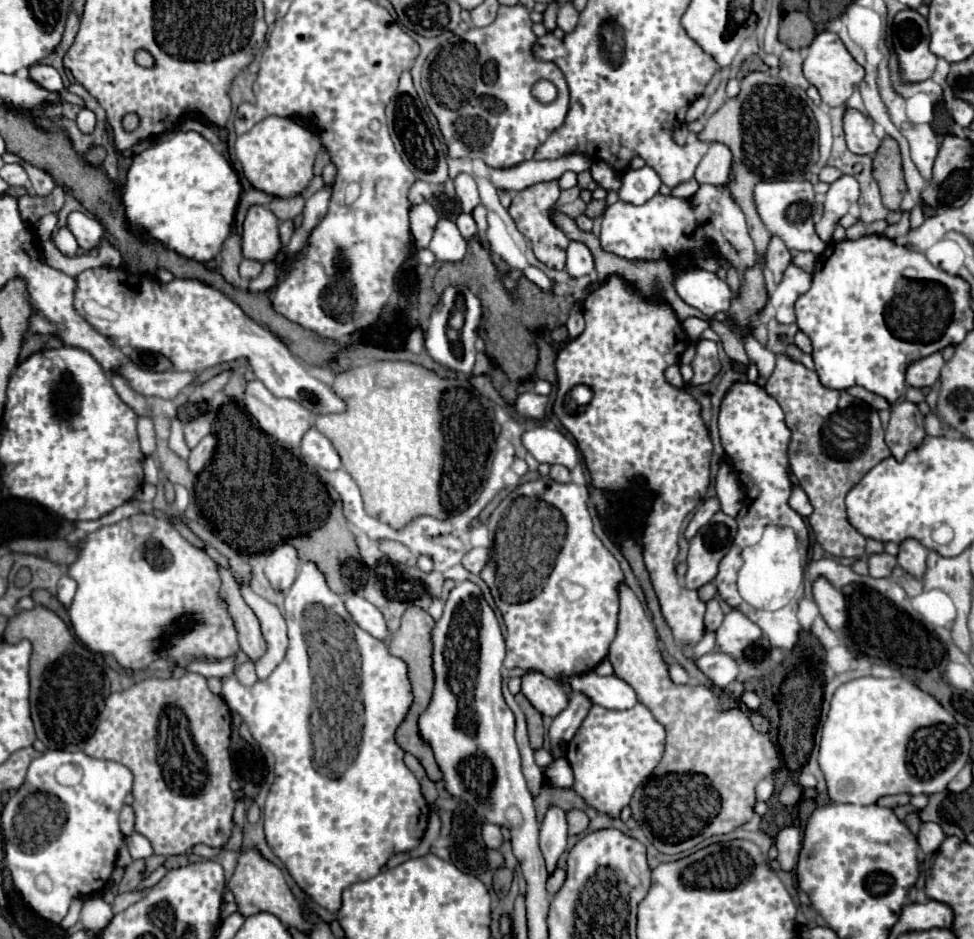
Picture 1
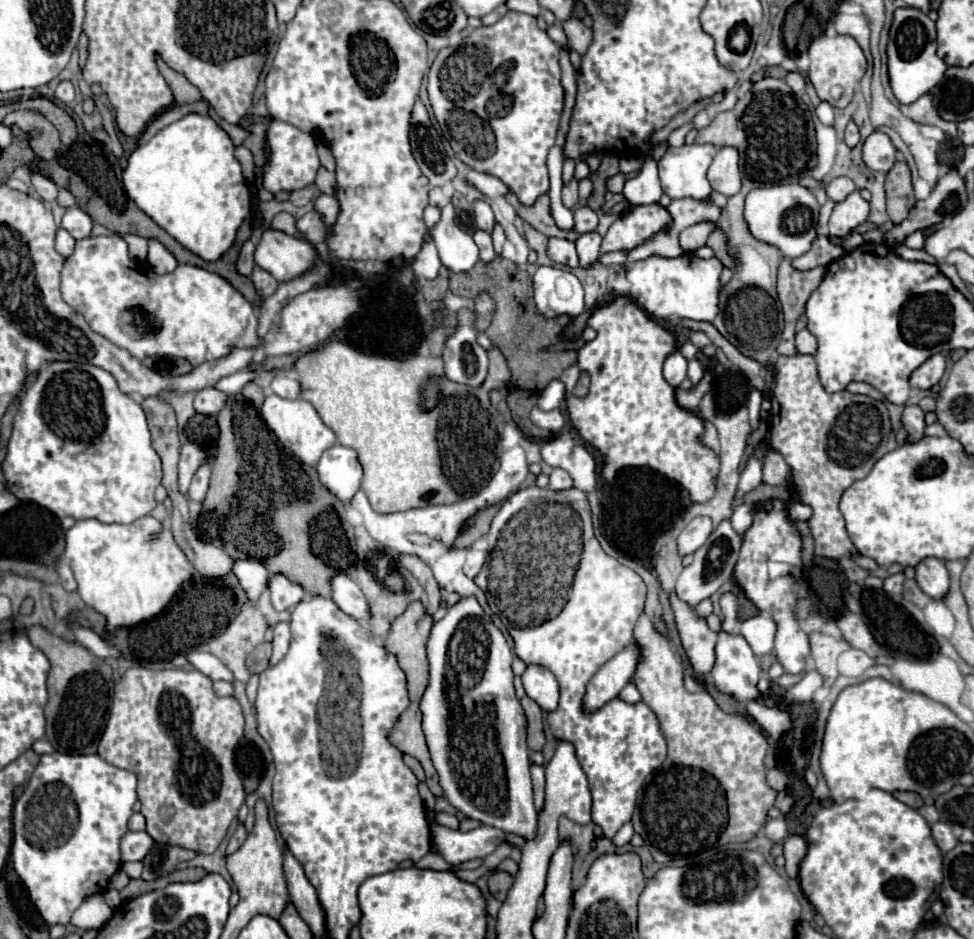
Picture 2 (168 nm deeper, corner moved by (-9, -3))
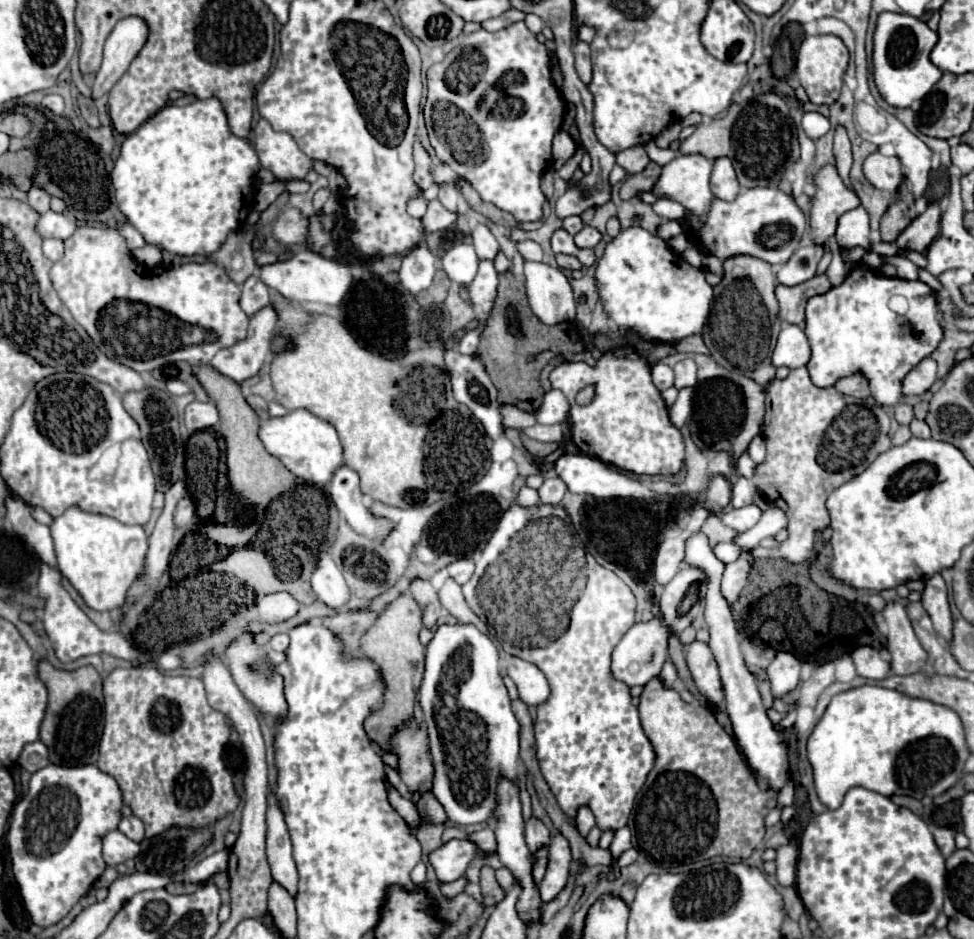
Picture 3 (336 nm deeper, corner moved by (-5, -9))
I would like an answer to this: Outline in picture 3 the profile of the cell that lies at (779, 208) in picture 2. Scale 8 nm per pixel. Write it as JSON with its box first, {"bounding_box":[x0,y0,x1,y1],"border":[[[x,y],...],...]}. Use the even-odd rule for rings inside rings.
{"bounding_box":[685,186,807,264],"border":[[[778,186],[747,188],[733,202],[713,198],[707,212],[695,218],[697,228],[693,234],[693,212],[685,210],[685,226],[689,236],[695,238],[701,252],[719,260],[739,254],[767,260],[769,264],[783,264],[799,248],[799,240],[807,230],[807,218],[795,200],[783,194]]]}

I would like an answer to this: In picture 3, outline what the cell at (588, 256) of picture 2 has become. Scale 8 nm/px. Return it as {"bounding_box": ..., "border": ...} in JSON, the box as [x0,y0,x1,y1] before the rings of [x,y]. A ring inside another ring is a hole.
{"bounding_box":[575,226,603,248],"border":[[[585,226],[585,228],[575,236],[575,242],[577,242],[577,246],[581,246],[581,248],[595,248],[601,238],[603,238],[603,234],[601,234],[597,228]]]}

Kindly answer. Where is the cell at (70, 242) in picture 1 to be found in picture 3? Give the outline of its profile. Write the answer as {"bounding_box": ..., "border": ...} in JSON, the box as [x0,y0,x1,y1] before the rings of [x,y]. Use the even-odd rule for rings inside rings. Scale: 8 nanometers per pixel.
{"bounding_box":[43,238,63,262],"border":[[[55,238],[43,240],[43,254],[45,254],[49,260],[57,262],[57,258],[61,258],[61,254],[63,254],[63,242],[61,242],[61,240],[55,240]]]}

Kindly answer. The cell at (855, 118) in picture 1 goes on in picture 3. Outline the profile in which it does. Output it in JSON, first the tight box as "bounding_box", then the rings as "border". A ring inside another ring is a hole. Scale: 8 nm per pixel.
{"bounding_box":[863,152,903,196],"border":[[[873,152],[871,156],[867,156],[863,172],[875,188],[885,190],[891,196],[897,196],[899,186],[903,182],[903,170],[901,162],[895,156],[883,156],[881,152]]]}

